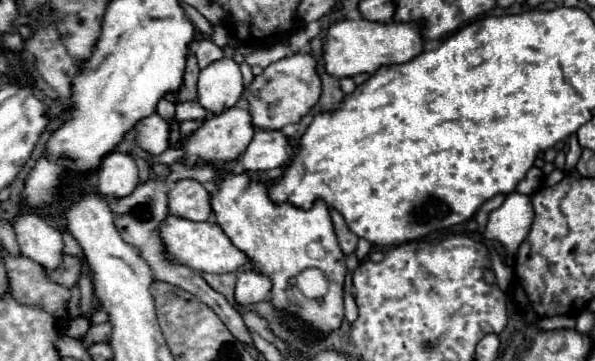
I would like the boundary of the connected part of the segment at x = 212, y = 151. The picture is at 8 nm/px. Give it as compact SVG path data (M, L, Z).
M229 108L221 112L219 116L207 118L203 126L191 136L191 140L185 146L185 160L187 164L199 164L199 162L231 162L239 158L245 148L249 146L251 138L255 134L253 124L249 124L249 110L247 108Z

